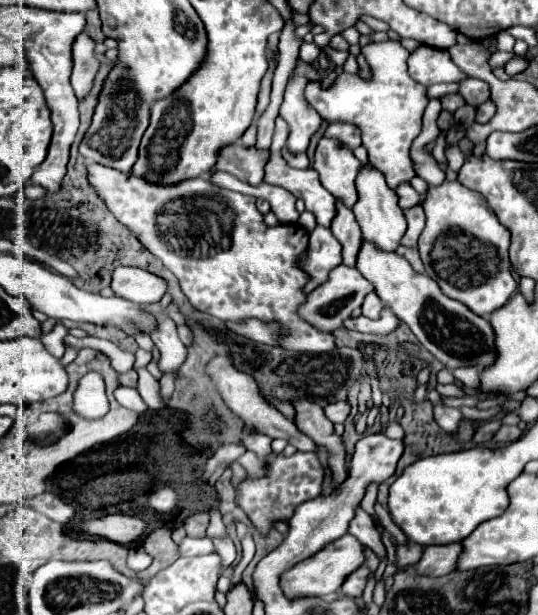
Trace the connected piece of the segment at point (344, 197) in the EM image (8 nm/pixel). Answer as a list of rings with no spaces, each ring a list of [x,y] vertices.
[[[326,136],[320,138],[316,154],[314,154],[314,170],[320,174],[322,186],[336,198],[340,198],[348,208],[352,208],[358,200],[358,192],[354,180],[360,172],[360,160]]]

